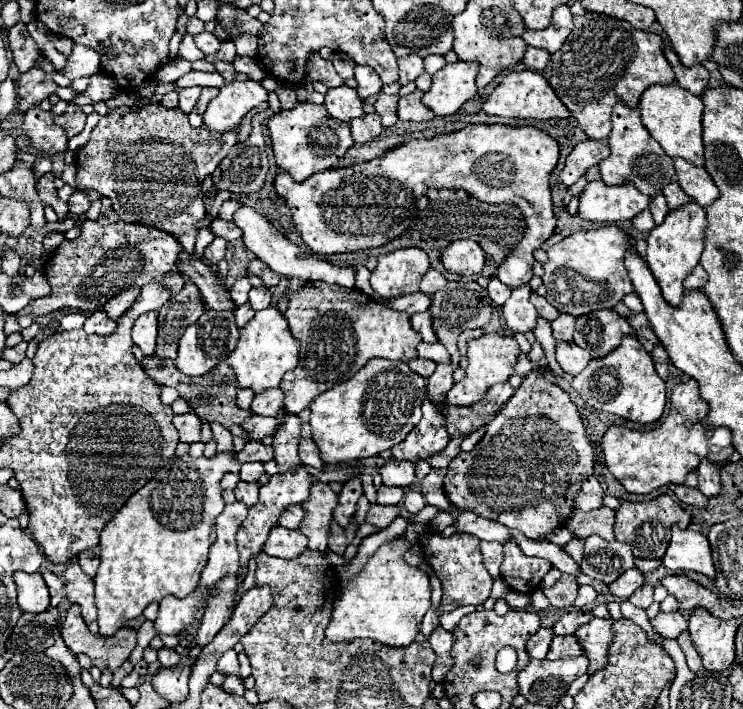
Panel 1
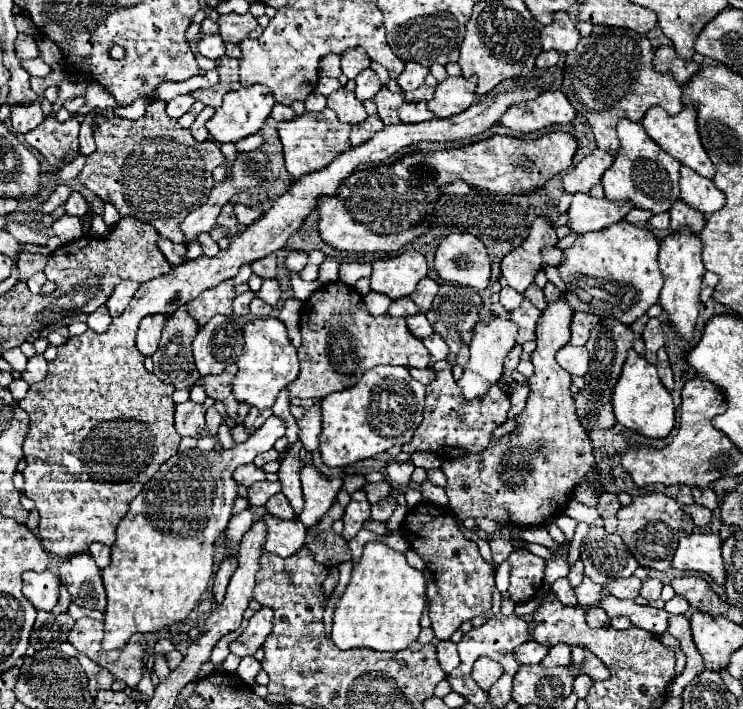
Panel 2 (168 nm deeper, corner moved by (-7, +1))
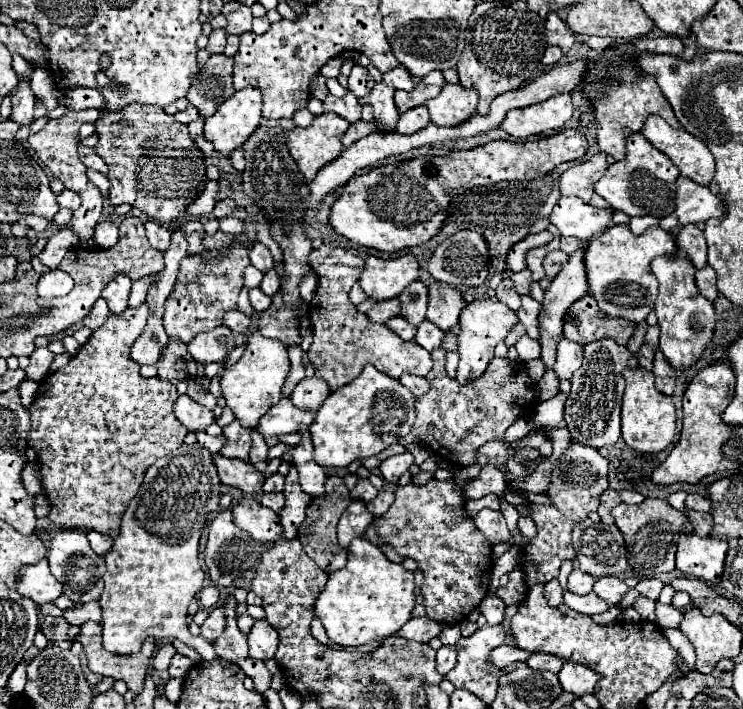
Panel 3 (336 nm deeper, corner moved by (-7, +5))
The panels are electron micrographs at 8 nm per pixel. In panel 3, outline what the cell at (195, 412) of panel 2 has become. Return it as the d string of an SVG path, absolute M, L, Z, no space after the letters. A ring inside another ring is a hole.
M179 395L179 399L175 401L175 417L189 429L189 431L197 431L197 429L207 429L215 417L209 409L205 409L203 405L199 405L197 401L193 401L189 395Z

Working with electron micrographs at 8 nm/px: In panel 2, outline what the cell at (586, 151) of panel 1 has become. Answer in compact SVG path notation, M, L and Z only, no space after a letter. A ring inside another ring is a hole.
M595 149L591 155L583 157L571 171L563 177L563 187L567 193L589 193L589 189L601 181L601 175L611 167L613 153Z

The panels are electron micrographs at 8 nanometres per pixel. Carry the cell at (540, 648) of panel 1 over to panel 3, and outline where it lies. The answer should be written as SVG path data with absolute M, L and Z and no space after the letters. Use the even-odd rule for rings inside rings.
M499 645L491 651L489 663L495 665L497 669L505 669L507 665L511 665L515 661L527 661L529 655L531 655L529 651L519 651L517 647L511 647L511 645Z

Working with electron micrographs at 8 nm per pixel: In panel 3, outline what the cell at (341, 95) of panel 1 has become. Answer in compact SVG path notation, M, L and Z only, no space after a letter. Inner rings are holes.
M347 93L345 97L327 95L327 99L323 101L323 111L333 111L333 113L341 115L343 119L347 119L349 123L355 123L361 119L361 103L351 93Z

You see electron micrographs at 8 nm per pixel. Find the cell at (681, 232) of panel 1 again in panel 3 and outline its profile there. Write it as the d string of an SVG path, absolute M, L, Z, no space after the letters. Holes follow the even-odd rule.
M683 253L677 257L653 259L651 271L659 281L659 297L655 305L657 325L661 329L659 349L675 371L689 369L703 355L705 347L713 337L713 331L715 331L713 303L703 299L703 295L699 295L699 289L695 289L695 283L693 283L695 267L691 267L691 261L685 259Z

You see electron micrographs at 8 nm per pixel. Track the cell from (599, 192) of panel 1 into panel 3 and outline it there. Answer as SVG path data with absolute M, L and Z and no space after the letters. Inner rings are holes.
M561 197L551 211L551 223L559 229L561 237L575 237L579 241L589 241L591 235L607 229L611 225L613 211L597 209L575 197Z

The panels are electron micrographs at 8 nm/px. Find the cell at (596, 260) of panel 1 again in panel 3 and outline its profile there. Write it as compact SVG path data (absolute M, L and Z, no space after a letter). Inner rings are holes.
M613 225L599 237L587 241L587 279L589 291L599 303L599 309L611 317L625 317L635 323L645 321L653 311L657 299L657 279L651 273L651 261L661 255L675 255L679 251L675 239L661 227L649 227L643 235L635 237L629 225Z

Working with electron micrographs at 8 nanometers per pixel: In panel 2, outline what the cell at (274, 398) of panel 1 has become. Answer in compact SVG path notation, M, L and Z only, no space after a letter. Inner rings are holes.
M251 407L251 411L249 411L249 415L245 417L243 425L245 425L247 429L255 431L255 429L259 429L271 415L273 415L271 409L263 409L263 411L261 411L261 409L257 409L257 407Z

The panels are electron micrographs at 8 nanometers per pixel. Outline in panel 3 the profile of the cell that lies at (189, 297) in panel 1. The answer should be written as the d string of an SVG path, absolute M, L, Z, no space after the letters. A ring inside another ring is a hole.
M169 339L167 345L163 347L155 367L157 367L157 377L163 381L169 381L173 385L179 381L185 381L187 373L197 371L197 363L191 359L187 345L177 343L173 339Z

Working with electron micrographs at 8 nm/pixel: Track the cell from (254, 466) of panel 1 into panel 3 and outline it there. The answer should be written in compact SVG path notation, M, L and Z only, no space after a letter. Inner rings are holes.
M219 453L213 455L213 463L217 467L221 483L229 487L237 487L243 493L249 493L249 495L259 493L265 481L263 473L259 473L251 463L243 463L239 459L225 459Z

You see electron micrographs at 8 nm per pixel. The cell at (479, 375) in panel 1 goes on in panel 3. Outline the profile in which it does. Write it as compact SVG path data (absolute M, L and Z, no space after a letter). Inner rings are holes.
M475 299L467 303L459 315L461 333L457 335L457 351L459 351L459 367L457 367L457 381L467 383L483 375L491 359L495 357L495 345L507 337L511 327L517 323L517 315L497 299Z

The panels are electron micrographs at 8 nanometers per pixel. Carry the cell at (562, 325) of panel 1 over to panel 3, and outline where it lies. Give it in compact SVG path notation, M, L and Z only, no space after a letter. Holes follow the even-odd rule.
M589 293L577 299L563 317L563 337L579 345L587 345L603 337L615 339L619 345L627 345L633 331L633 321L615 317L609 319L603 311L599 311L595 297Z

